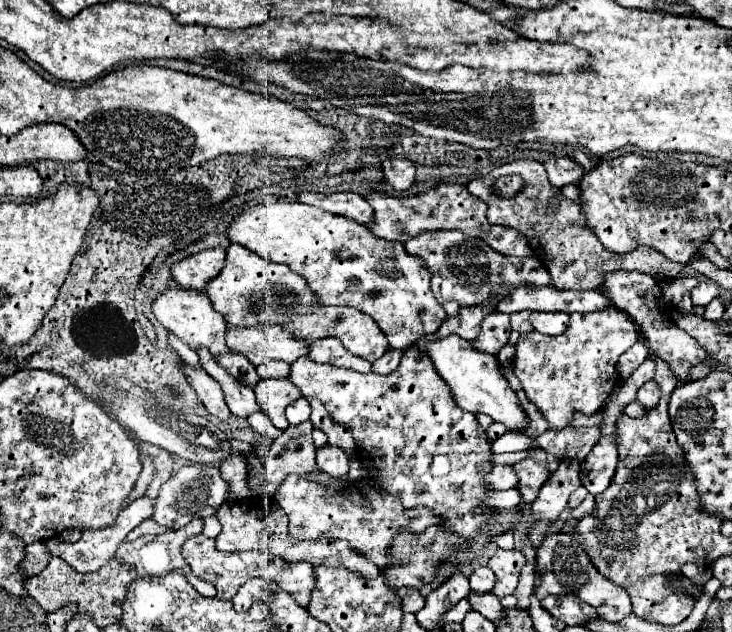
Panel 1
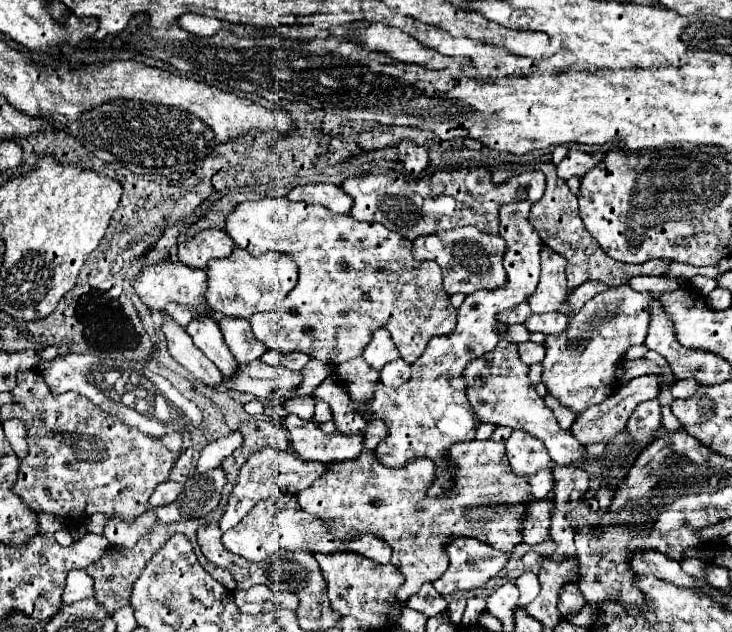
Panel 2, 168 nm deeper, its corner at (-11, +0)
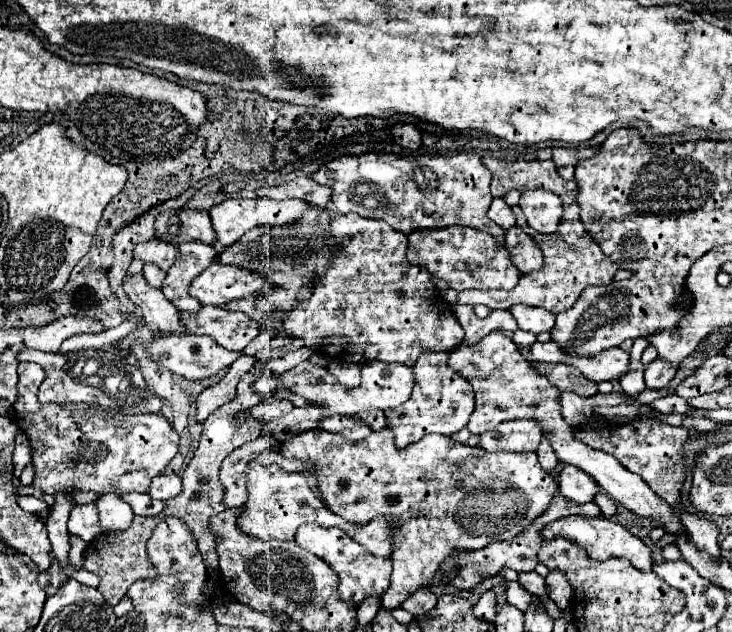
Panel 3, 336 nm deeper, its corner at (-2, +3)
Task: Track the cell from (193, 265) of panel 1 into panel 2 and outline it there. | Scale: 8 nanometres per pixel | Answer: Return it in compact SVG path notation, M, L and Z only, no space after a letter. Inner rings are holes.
M203 230L179 244L179 260L187 266L205 270L211 258L227 258L233 248L233 240L223 230Z

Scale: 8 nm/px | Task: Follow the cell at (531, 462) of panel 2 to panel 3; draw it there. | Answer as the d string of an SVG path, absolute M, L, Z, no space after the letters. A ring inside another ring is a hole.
M512 419L480 435L480 447L486 451L536 451L542 431L532 419Z

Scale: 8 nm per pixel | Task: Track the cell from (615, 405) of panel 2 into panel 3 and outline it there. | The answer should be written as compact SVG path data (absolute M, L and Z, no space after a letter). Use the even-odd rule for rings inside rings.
M656 359L646 367L644 383L648 385L648 389L664 389L670 383L670 379L676 375L676 369L678 367L670 367L668 363Z

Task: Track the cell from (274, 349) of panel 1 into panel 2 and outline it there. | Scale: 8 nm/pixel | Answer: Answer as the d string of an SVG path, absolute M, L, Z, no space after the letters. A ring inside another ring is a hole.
M263 198L259 202L243 202L239 206L235 206L235 210L227 216L227 222L225 222L225 232L231 236L231 240L235 242L235 246L247 250L249 254L253 256L259 256L263 252L269 252L269 250L277 250L277 252L283 252L287 256L291 256L297 266L299 266L299 284L291 290L291 294L285 298L285 302L271 310L271 312L263 312L263 314L253 314L251 316L251 328L253 328L253 334L257 340L261 340L267 348L275 348L275 350L281 350L285 354L289 352L305 352L309 354L311 358L317 358L321 362L327 362L327 364L341 364L345 360L351 360L351 358L357 358L363 354L367 342L371 342L373 338L373 332L379 330L379 328L385 328L395 346L399 348L401 352L401 358L409 364L413 364L425 350L427 342L433 338L433 336L447 336L451 334L451 330L455 330L455 324L457 324L457 310L451 306L449 302L449 296L447 292L443 290L443 284L441 284L441 270L437 266L437 262L417 262L411 254L411 240L403 238L401 234L395 234L393 230L387 230L383 224L379 222L359 222L355 218L351 218L349 214L331 214L327 208L319 206L319 204L307 204L307 202L289 202L287 198Z

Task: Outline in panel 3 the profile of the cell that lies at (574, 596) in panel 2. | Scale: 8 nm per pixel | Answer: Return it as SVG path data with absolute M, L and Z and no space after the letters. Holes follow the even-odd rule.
M530 571L530 573L520 573L520 585L528 591L528 593L532 593L532 595L536 595L536 597L548 597L548 593L550 593L550 589L546 587L546 581L544 581L544 577L540 577L536 571Z

